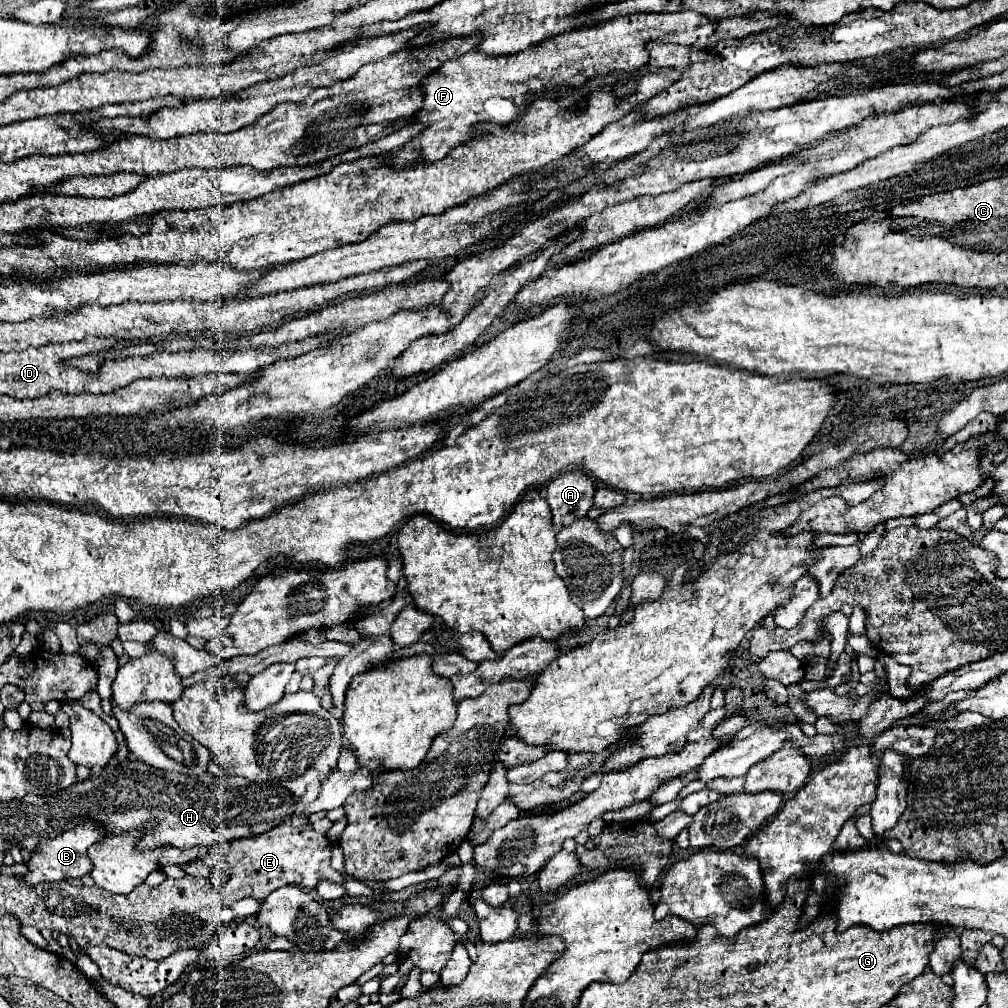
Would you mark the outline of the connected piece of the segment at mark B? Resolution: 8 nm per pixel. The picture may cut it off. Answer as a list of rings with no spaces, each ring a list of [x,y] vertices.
[[[85,820],[83,824],[55,836],[55,838],[43,838],[39,844],[39,850],[31,856],[27,862],[27,874],[19,874],[17,880],[25,886],[35,886],[39,882],[57,882],[57,880],[67,880],[67,878],[81,878],[85,874],[91,874],[91,858],[87,854],[87,848],[99,840],[103,840],[107,832],[103,830],[101,822],[95,820]]]

